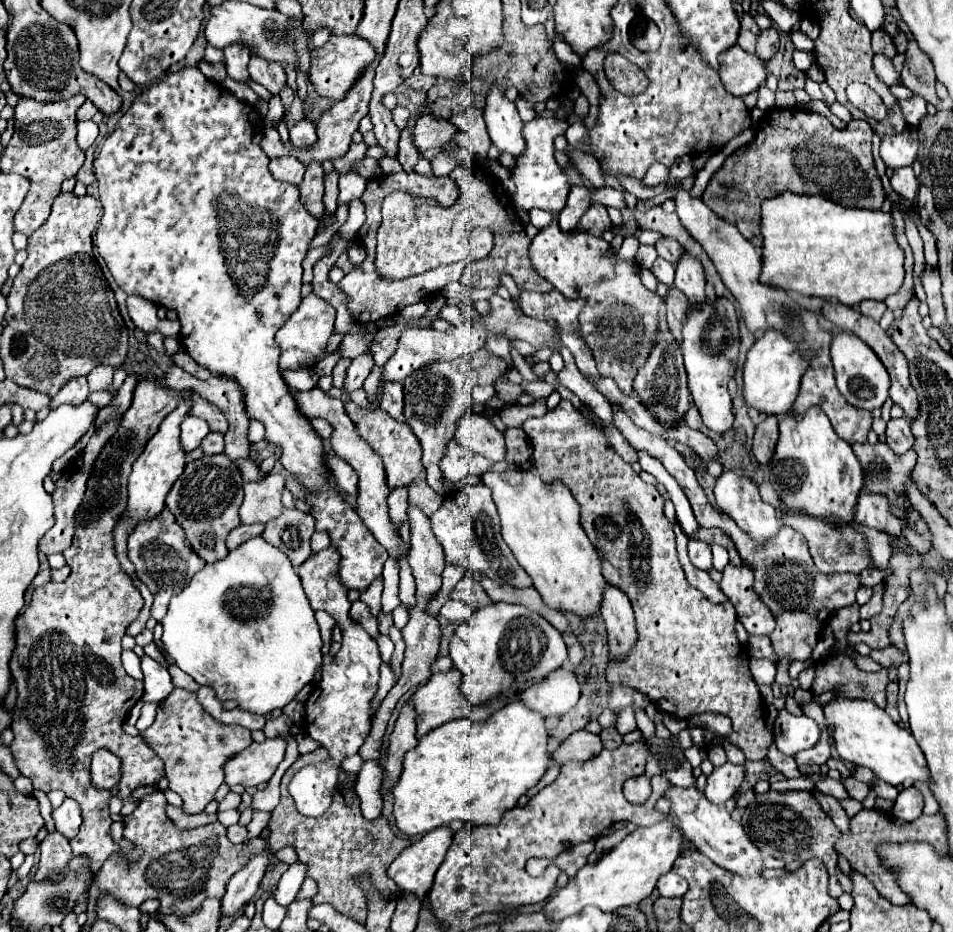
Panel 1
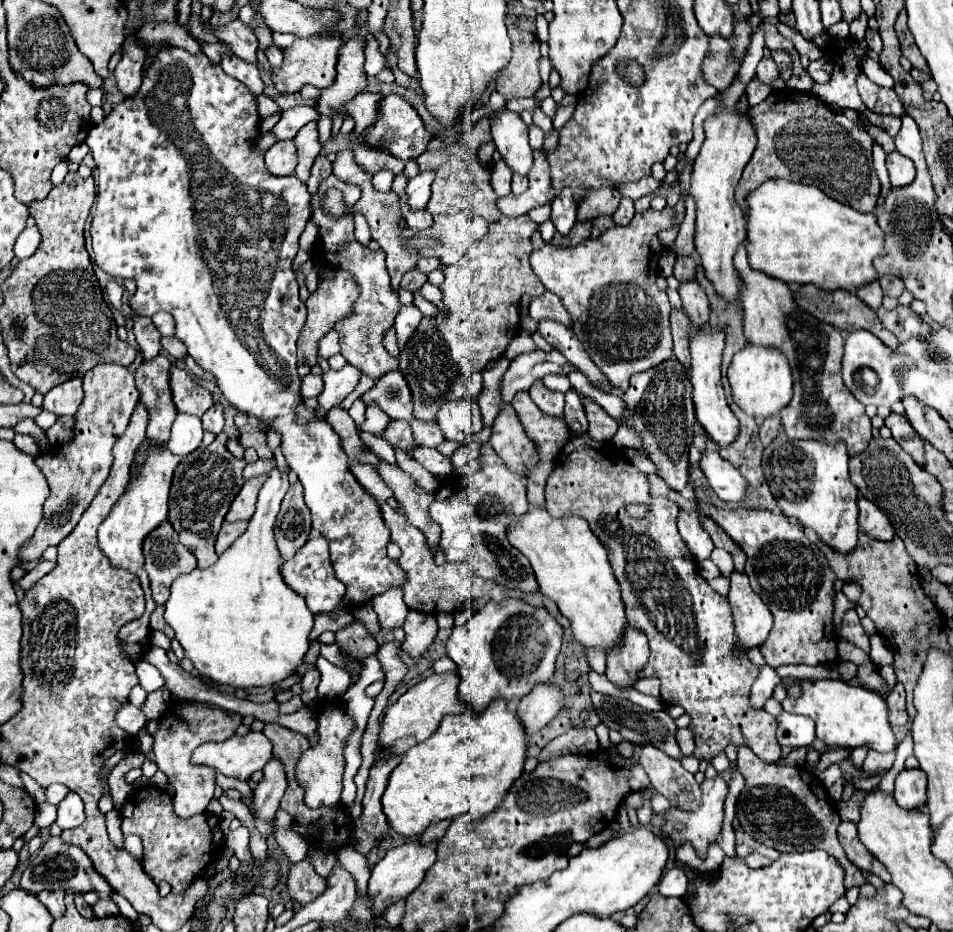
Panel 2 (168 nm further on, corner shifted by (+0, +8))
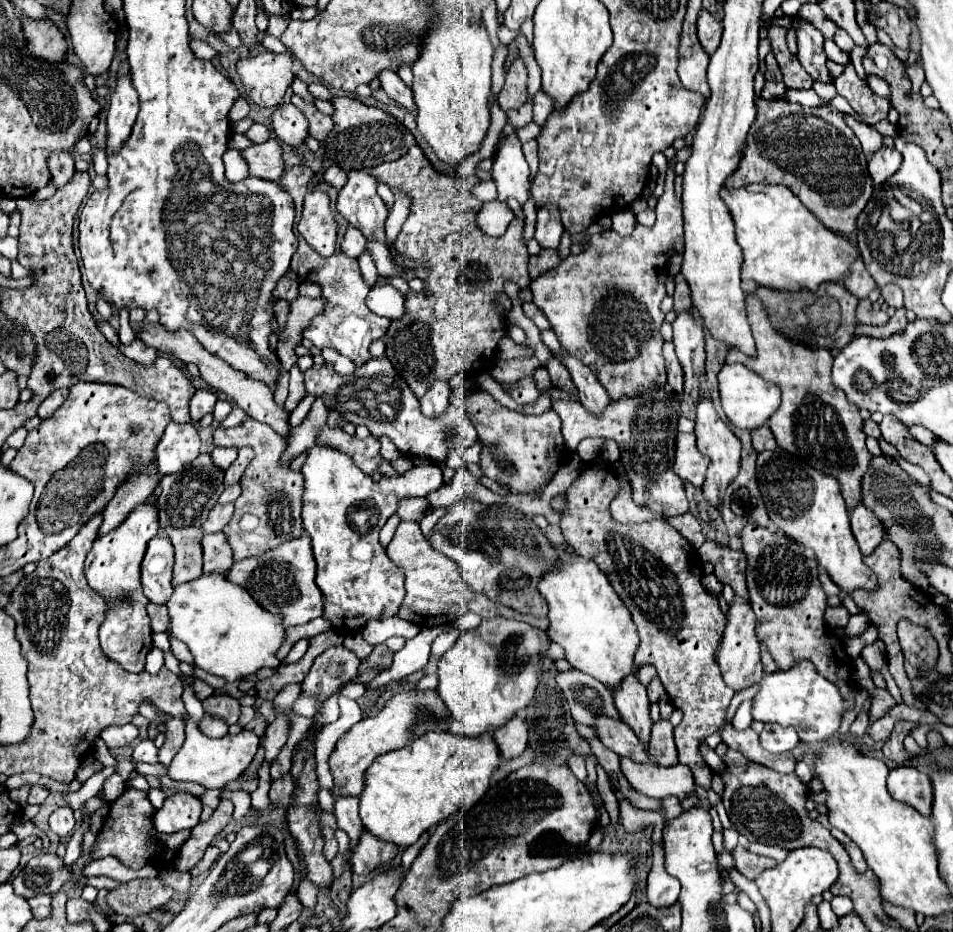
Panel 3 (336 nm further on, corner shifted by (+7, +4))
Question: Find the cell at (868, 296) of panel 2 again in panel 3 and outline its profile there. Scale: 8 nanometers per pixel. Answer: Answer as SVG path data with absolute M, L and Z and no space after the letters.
M857 259L853 263L851 273L845 277L845 289L849 293L853 293L857 299L865 299L865 297L869 297L869 293L873 289L877 289L877 285L873 283L873 277L869 275L869 271L865 269L861 259Z

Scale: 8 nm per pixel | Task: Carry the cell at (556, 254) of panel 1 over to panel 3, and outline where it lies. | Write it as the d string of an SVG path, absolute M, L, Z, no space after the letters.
M669 163L665 193L657 201L657 221L653 227L643 227L637 223L629 237L621 237L615 231L593 235L583 253L569 255L555 269L541 273L531 283L533 303L547 315L561 347L591 367L613 401L667 381L665 359L661 353L663 337L659 331L665 319L665 313L661 311L661 301L665 297L665 265L671 253L683 253L683 211L681 199L677 199L673 191L673 179L673 163Z

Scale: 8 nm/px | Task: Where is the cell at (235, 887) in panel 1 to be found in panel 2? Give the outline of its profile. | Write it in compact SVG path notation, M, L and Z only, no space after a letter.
M272 757L262 769L262 773L264 773L264 779L254 789L254 805L258 813L256 827L264 837L268 837L272 833L268 821L274 819L276 809L280 807L280 799L286 791L286 771L282 761Z

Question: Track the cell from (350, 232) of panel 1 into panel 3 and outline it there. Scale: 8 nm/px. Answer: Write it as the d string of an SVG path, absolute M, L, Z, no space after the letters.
M349 227L342 243L342 251L349 257L359 257L365 251L365 237L355 227Z

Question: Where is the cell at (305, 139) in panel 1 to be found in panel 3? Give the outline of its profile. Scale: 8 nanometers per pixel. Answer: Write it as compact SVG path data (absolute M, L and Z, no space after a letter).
M255 123L247 133L245 133L253 143L265 143L271 137L271 129L265 127L263 123Z

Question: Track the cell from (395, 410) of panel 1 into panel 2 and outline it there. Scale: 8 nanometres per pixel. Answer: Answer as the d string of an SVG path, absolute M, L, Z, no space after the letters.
M330 175L328 179L320 181L318 193L312 195L314 205L312 205L312 219L310 221L314 221L316 227L318 227L316 255L320 259L324 259L324 263L328 267L348 271L354 277L354 281L360 289L360 295L352 305L352 313L348 317L344 317L342 321L338 321L334 325L334 331L338 331L338 335L340 335L340 353L344 355L344 359L350 365L360 367L364 373L368 373L376 381L378 375L384 375L392 369L398 369L398 359L388 355L388 351L382 345L382 339L384 339L384 333L394 325L394 317L400 309L400 301L398 301L398 293L392 291L392 287L390 287L390 275L388 275L388 269L386 269L386 263L384 263L384 251L370 251L368 247L362 247L356 241L356 237L354 237L354 217L352 215L344 215L342 219L334 221L334 219L330 219L330 215L326 215L320 209L318 201L322 199L324 191L330 189L330 187L340 189L344 193L344 199L346 199L348 205L354 205L360 199L360 191L358 191L358 187L342 183L340 179Z

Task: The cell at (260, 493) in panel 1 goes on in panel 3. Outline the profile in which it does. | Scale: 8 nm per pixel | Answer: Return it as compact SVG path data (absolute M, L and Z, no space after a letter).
M217 503L211 511L209 511L209 517L207 521L203 523L203 533L215 533L215 531L221 531L229 521L231 521L231 515L235 511L235 505L233 503Z

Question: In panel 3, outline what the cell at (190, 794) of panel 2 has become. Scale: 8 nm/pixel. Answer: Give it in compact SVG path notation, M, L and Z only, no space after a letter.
M175 793L165 799L163 807L155 813L155 829L159 833L175 833L181 829L193 829L199 823L203 803L191 793Z

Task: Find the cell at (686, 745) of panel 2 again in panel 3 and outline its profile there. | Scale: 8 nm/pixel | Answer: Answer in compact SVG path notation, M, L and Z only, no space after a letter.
M657 721L653 725L651 739L649 739L649 753L663 767L677 765L677 761L679 761L677 747L673 741L673 725L669 721Z

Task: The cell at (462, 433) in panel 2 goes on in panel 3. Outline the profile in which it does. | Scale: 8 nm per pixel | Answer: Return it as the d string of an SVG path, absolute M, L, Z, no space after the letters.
M435 381L431 385L431 389L421 397L421 413L425 417L439 419L441 415L445 415L447 407L449 407L449 395L451 395L449 383L447 381Z

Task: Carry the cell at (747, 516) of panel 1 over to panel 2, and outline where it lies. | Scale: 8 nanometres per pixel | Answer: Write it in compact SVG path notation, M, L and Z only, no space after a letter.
M706 451L700 457L700 469L720 499L728 503L740 503L744 491L748 489L748 483L744 483L744 477L736 473L736 467L732 467L732 463L722 459L716 451Z

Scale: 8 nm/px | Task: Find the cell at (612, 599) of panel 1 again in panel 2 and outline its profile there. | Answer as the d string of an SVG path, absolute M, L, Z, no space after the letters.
M626 627L624 643L606 657L606 677L620 689L634 687L638 673L648 663L648 641L642 631Z

